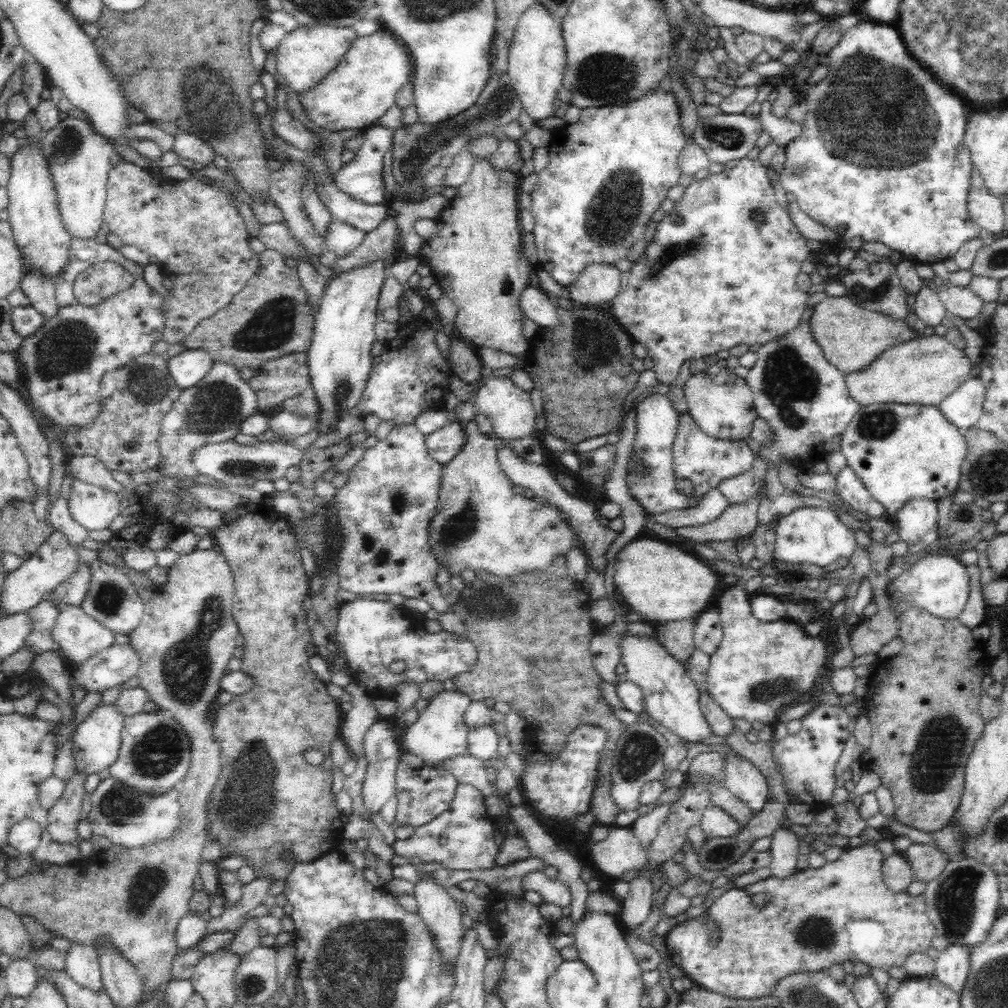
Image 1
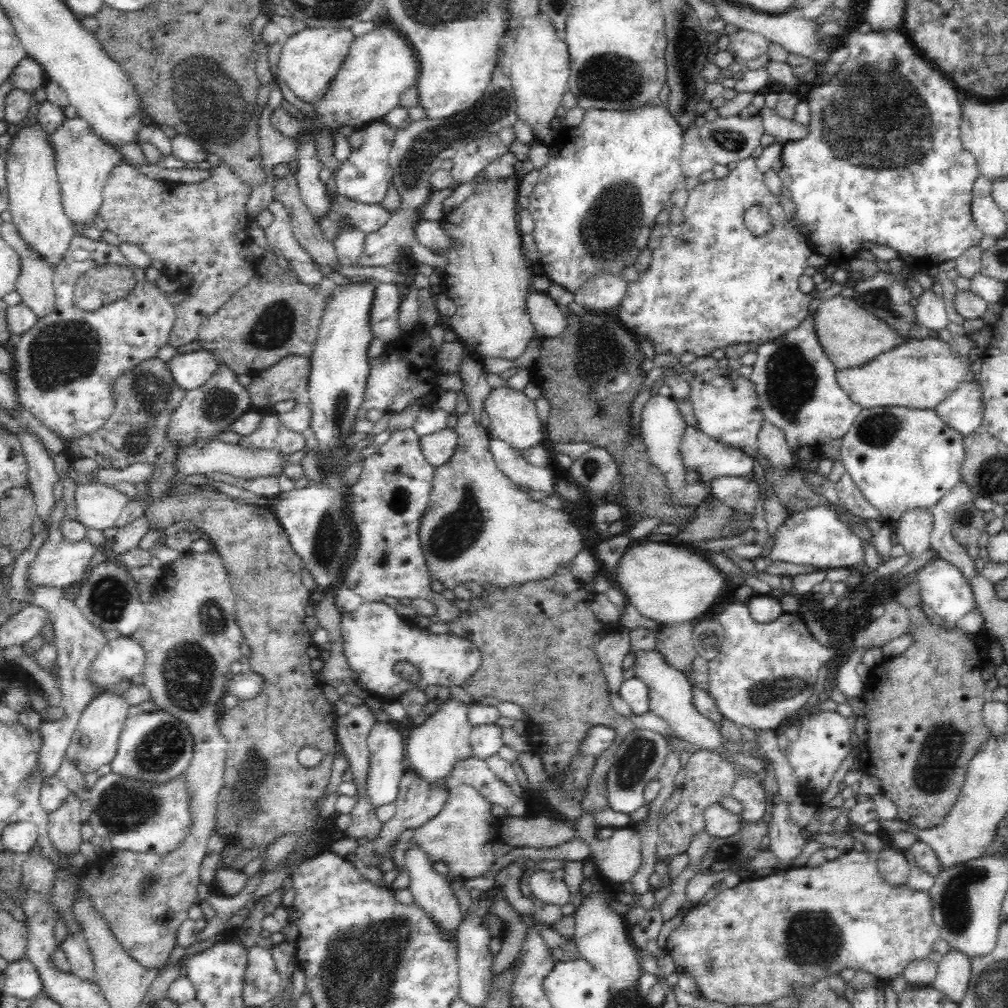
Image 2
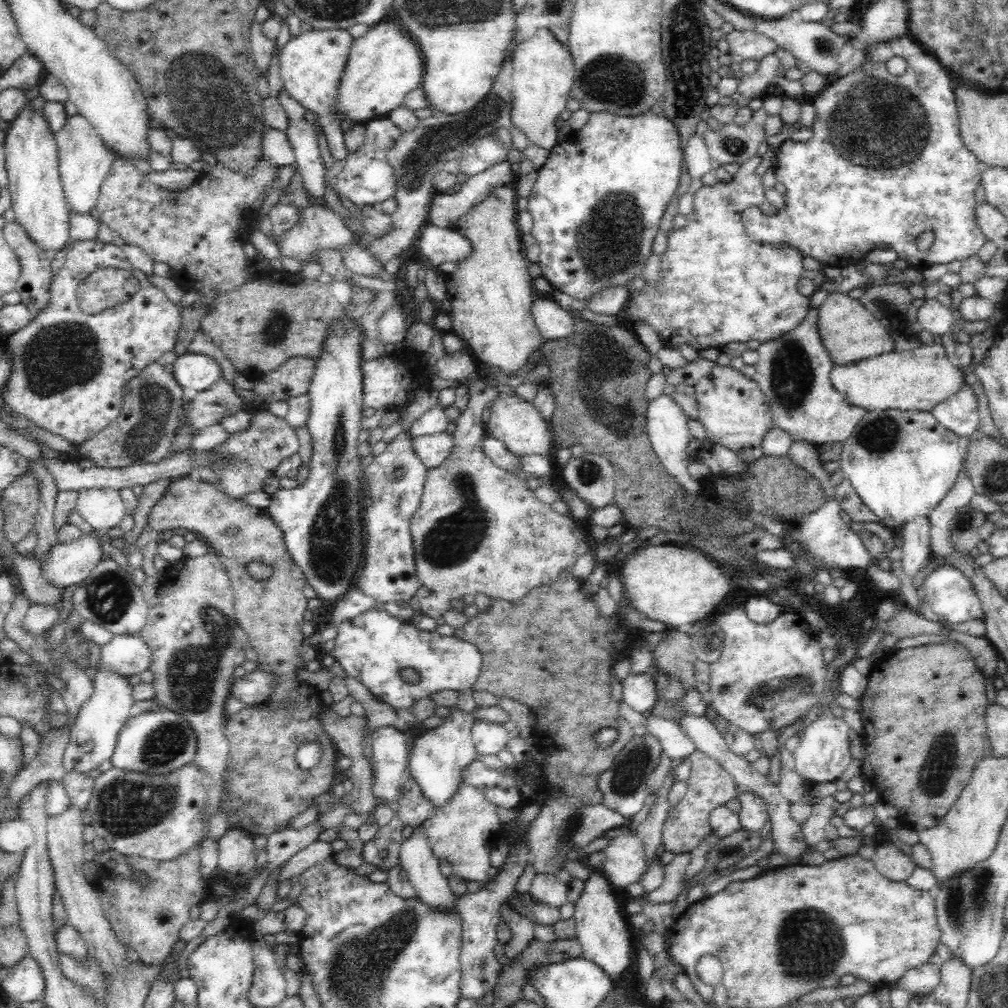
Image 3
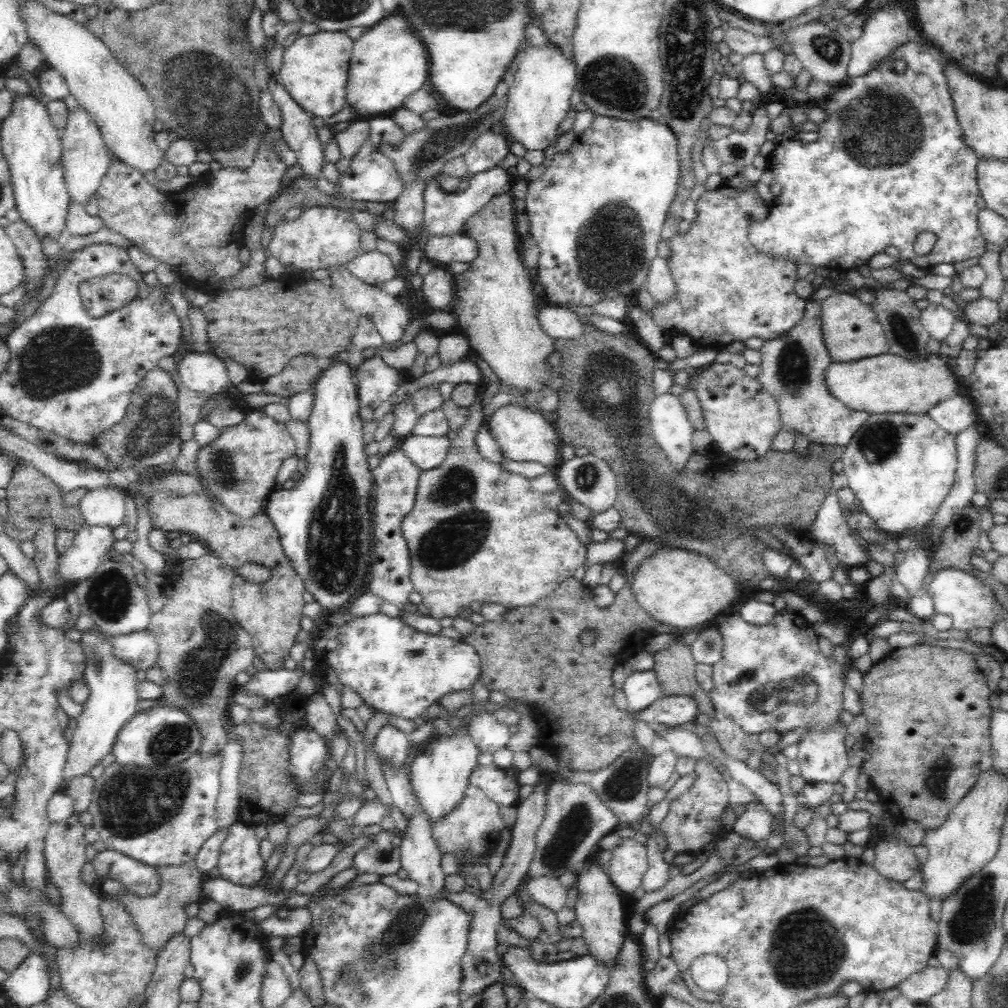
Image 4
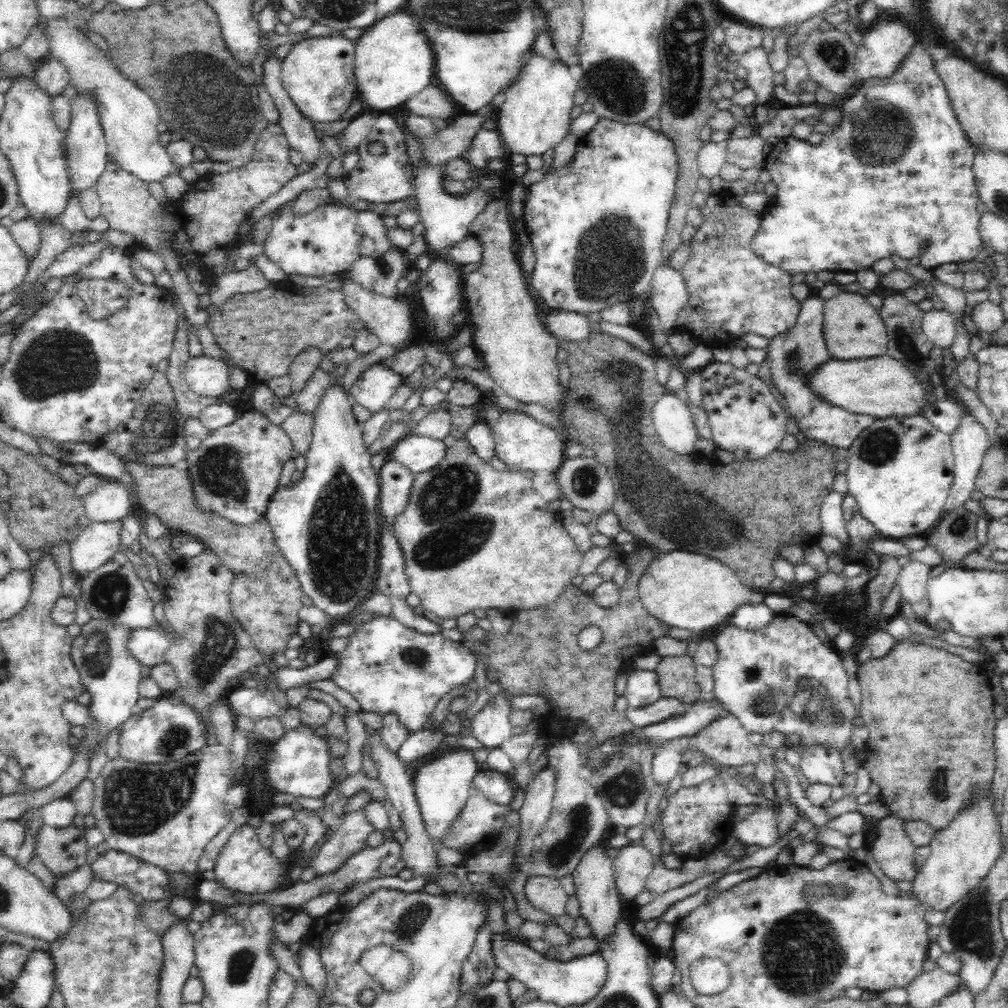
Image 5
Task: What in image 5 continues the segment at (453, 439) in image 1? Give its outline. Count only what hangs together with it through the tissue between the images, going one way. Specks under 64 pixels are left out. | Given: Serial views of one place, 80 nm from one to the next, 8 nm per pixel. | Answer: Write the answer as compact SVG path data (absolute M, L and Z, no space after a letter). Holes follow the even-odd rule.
M415 432L405 438L386 452L388 458L398 462L405 470L410 470L415 476L430 471L445 458L446 446L442 440L435 440L428 436L419 436Z

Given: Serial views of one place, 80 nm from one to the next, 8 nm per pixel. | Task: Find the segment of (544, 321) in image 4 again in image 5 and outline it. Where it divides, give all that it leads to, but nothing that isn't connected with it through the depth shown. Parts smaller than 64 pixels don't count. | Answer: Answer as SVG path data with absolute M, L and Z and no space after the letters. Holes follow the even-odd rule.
M548 310L541 319L547 331L558 340L581 341L592 332L587 315L578 312Z

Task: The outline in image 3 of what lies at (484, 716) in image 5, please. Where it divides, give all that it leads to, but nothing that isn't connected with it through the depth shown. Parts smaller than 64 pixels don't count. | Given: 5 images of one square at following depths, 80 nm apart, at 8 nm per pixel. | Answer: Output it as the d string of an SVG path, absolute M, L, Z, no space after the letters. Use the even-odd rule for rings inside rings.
M476 719L472 725L471 737L475 742L477 754L497 754L505 748L510 732L504 725L496 725L490 721Z

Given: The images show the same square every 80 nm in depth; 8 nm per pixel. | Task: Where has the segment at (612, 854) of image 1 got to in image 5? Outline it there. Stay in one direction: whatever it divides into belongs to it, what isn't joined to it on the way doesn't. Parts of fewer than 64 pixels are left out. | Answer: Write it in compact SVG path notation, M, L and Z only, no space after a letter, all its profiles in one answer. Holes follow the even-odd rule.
M639 842L623 846L613 858L615 883L624 902L632 902L646 888L647 878L653 870L653 858Z

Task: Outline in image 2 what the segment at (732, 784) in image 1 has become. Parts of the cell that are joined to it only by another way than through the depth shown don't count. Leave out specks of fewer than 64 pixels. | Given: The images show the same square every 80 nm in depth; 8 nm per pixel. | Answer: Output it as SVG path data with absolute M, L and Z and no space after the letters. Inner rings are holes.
M749 772L751 775L738 775L733 782L732 796L742 803L740 818L744 823L762 821L766 814L766 795L762 785L758 785L761 775Z

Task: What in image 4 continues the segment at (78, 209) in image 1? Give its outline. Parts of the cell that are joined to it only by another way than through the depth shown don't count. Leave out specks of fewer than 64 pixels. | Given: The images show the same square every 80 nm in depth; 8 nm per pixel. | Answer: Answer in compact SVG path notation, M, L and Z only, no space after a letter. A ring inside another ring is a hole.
M80 106L70 111L66 126L61 134L61 141L61 163L65 170L64 178L67 191L71 202L79 202L84 205L88 202L88 198L94 192L97 192L97 188L102 182L102 176L106 174L113 157L105 145L105 140L99 131L98 125L94 122L90 113Z

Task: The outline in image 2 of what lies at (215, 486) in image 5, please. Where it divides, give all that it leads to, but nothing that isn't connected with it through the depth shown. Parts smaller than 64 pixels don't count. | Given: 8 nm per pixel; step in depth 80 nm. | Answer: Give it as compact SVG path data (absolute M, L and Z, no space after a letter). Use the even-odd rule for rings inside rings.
M275 413L262 415L260 426L254 433L239 439L237 446L247 450L278 451L288 456L300 451L306 444L306 435L288 429Z

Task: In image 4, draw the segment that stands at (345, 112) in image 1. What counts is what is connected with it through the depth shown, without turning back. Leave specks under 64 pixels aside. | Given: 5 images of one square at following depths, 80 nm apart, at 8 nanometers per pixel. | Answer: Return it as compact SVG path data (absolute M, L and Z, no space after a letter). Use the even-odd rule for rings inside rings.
M388 14L381 22L368 27L361 38L353 41L353 53L349 62L346 101L355 110L355 117L368 117L390 114L394 109L403 107L404 100L422 90L429 77L429 54L425 44L414 31L406 16Z

